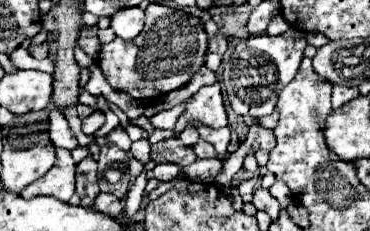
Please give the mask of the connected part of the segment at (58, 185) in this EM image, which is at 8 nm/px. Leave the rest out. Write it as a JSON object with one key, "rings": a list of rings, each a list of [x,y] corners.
{"rings":[[[57,148],[57,164],[39,180],[23,188],[23,198],[35,198],[35,196],[55,196],[63,202],[69,202],[69,198],[75,192],[75,162],[71,158],[69,150]]]}

